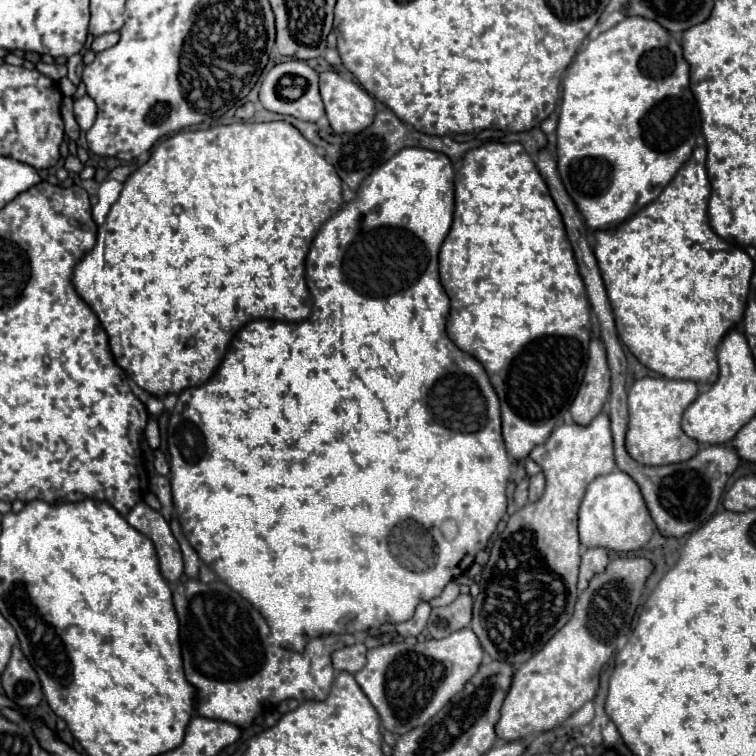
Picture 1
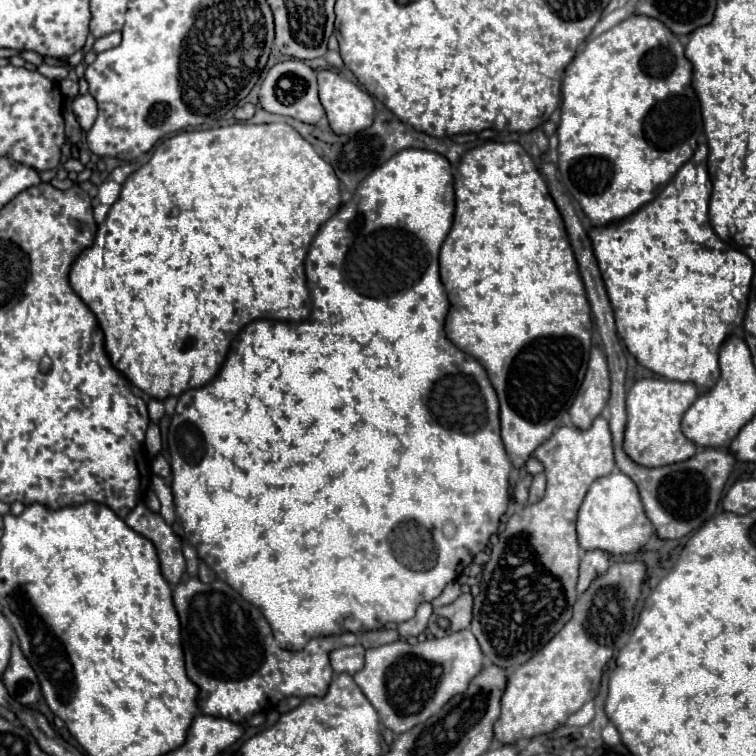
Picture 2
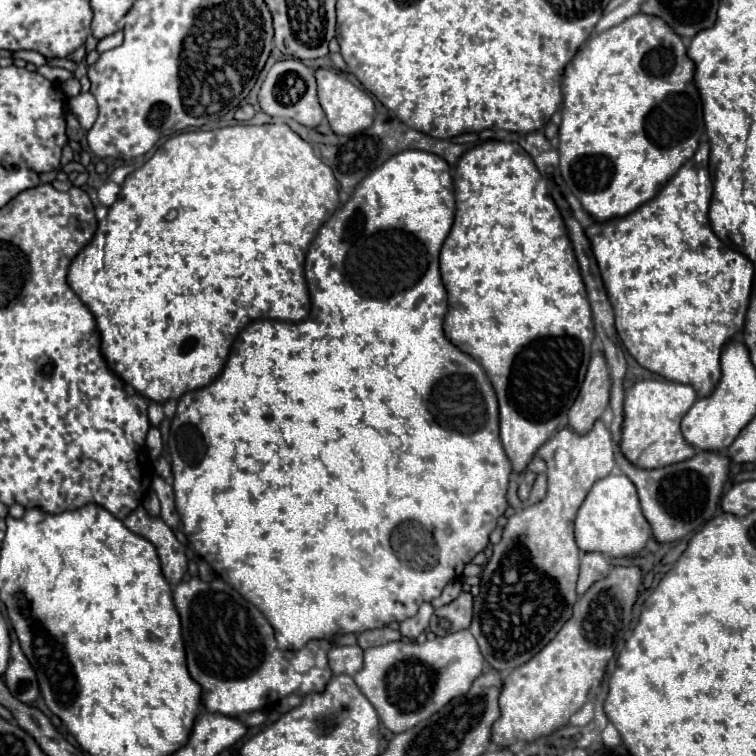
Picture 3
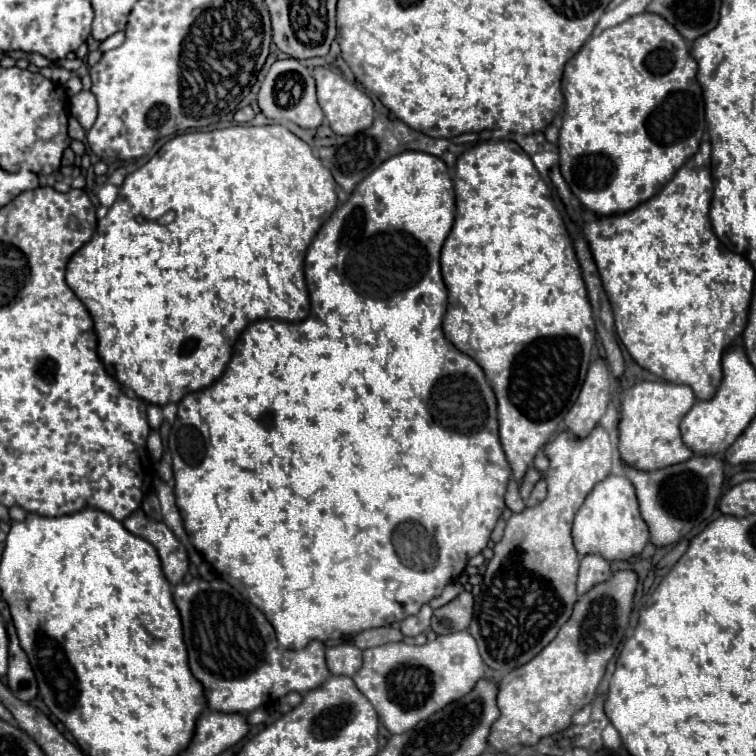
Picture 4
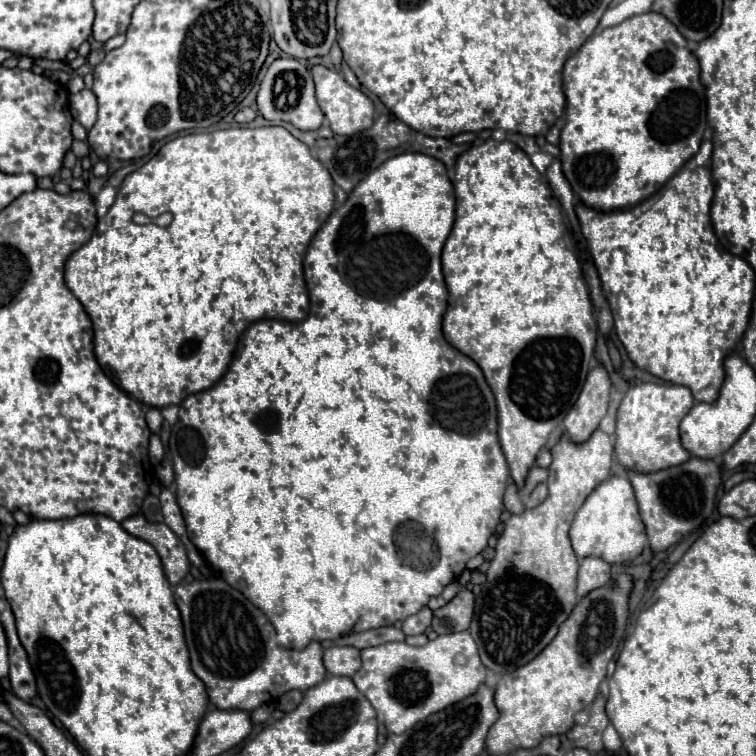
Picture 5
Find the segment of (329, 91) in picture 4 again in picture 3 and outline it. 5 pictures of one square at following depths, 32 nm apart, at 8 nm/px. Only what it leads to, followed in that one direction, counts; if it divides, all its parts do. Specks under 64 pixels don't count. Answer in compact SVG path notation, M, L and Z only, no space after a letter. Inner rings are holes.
M320 68L320 70L316 70L316 80L318 80L318 100L320 100L320 106L324 108L326 118L330 122L330 128L336 134L356 134L356 132L362 132L364 128L372 126L374 102L372 102L372 98L362 88L352 84L348 78L344 78L336 70Z

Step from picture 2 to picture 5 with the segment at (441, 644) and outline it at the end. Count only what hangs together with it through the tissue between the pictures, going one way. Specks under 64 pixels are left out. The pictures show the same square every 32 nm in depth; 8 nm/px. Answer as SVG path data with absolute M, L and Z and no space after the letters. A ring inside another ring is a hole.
M468 632L438 636L424 646L388 642L362 650L362 668L352 676L356 688L370 700L378 720L390 734L400 734L420 720L444 710L448 704L476 692L486 682L486 668L480 662L476 642Z

